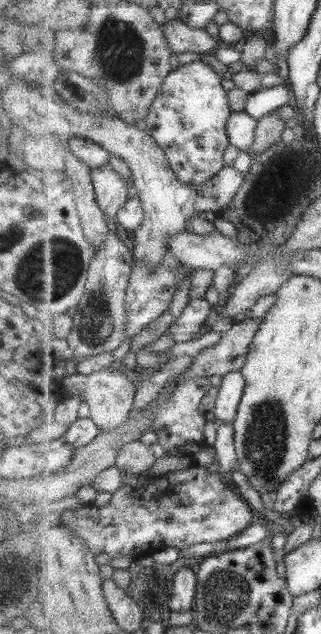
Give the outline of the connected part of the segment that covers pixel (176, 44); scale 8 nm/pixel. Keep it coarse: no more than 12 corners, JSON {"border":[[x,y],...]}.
{"border":[[181,21],[163,25],[173,53],[209,52],[217,38]]}

